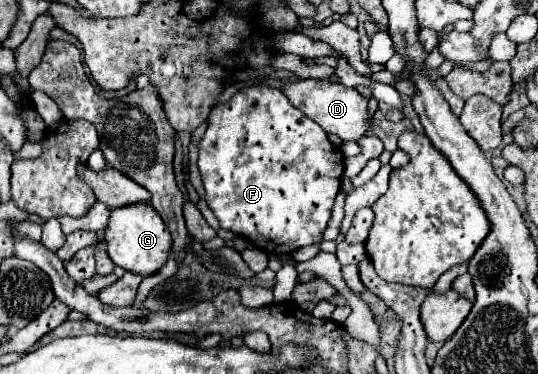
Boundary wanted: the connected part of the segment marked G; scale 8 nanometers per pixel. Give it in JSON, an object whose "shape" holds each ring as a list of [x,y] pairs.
{"shape":[[[149,202],[127,204],[127,206],[111,210],[109,224],[105,228],[105,244],[107,244],[107,252],[109,252],[111,260],[117,266],[121,266],[129,272],[141,274],[141,276],[149,276],[149,274],[157,272],[169,258],[171,234],[167,230],[165,222],[161,220],[161,216],[153,210],[153,206]]]}

